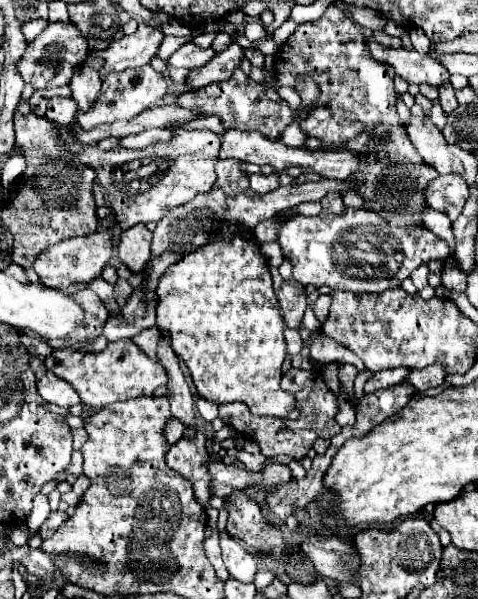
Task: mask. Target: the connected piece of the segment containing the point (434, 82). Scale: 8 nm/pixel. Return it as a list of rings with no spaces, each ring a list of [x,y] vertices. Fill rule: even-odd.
[[[366,40],[366,46],[370,48],[370,54],[374,60],[390,64],[398,76],[402,76],[406,82],[414,82],[414,84],[430,84],[430,86],[442,86],[444,82],[448,82],[450,74],[446,74],[446,68],[426,56],[426,54],[418,54],[416,50],[404,50],[404,48],[388,48],[382,46],[374,40]]]

